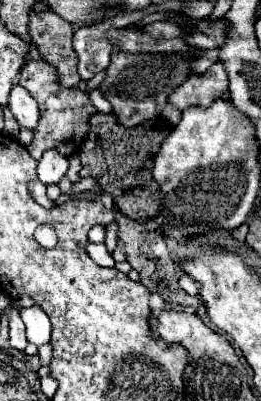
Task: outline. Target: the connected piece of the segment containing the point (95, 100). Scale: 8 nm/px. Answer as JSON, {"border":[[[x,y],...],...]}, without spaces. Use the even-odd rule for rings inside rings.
{"border":[[[97,88],[97,90],[93,90],[89,98],[91,98],[91,104],[93,104],[93,108],[97,108],[97,112],[107,112],[107,114],[111,112],[111,108],[109,108],[109,102],[107,102],[107,100],[101,96],[101,90],[99,90],[99,88]]]}

